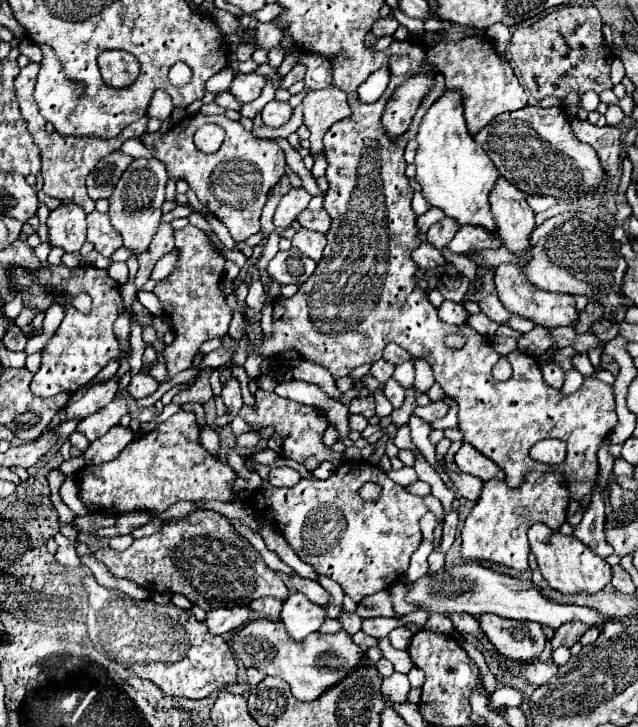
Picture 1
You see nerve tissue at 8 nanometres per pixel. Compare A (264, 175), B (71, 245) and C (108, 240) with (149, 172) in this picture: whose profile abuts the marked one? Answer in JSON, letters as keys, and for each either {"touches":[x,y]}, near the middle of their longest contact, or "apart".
{"A":{"touches":[163,165]},"B":"apart","C":{"touches":[115,229]}}

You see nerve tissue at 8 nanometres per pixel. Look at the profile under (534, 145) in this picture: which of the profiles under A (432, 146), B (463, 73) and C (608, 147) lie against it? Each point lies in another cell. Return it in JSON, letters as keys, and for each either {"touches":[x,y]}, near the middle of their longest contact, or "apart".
{"A":{"touches":[487,155]},"B":{"touches":[498,115]},"C":{"touches":[589,145]}}

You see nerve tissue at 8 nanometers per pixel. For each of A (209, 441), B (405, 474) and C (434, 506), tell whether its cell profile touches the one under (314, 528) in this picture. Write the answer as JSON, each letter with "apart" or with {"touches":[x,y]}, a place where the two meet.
{"A":"apart","B":{"touches":[394,481]},"C":{"touches":[425,504]}}

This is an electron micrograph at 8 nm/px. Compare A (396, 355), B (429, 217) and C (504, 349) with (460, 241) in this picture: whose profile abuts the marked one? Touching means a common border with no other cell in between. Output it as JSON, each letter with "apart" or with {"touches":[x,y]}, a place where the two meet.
{"A":"apart","B":"apart","C":"apart"}

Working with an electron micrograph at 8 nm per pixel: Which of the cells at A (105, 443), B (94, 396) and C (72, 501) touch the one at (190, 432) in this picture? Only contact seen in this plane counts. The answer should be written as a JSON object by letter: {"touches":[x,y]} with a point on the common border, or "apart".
{"A":{"touches":[112,459]},"B":"apart","C":{"touches":[78,490]}}

